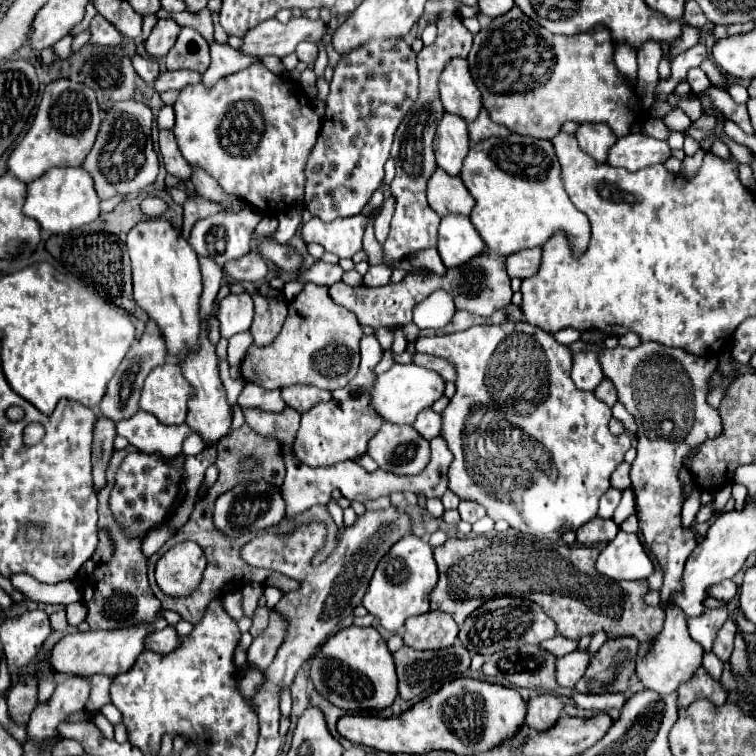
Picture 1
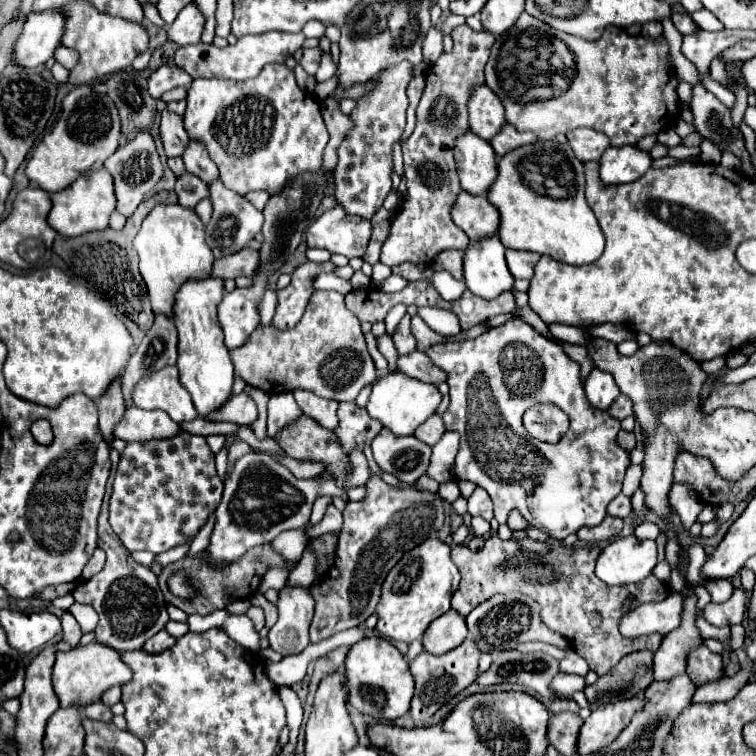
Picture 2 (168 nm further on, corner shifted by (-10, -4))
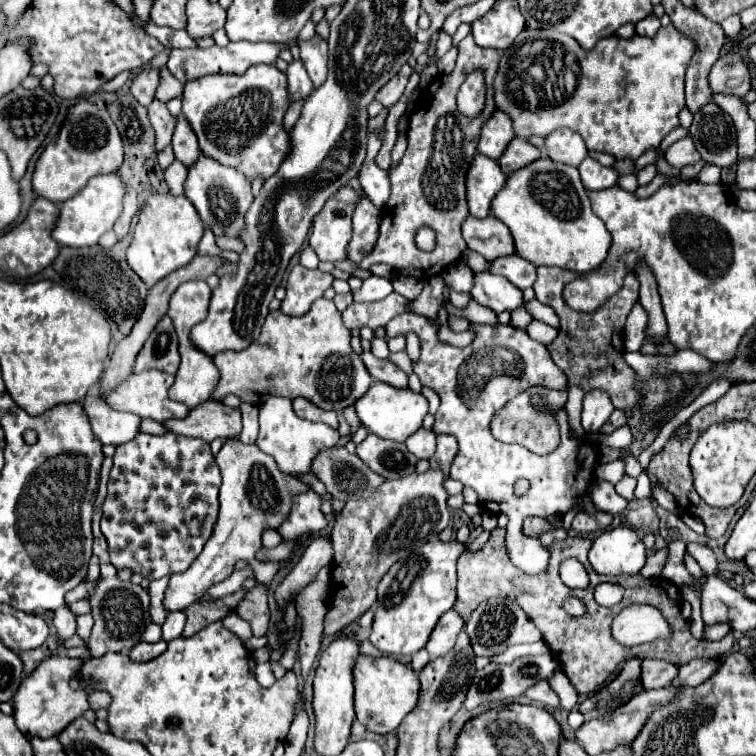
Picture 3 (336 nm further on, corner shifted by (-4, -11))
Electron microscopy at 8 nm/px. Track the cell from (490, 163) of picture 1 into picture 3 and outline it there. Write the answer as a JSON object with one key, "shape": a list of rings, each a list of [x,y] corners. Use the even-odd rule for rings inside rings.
{"shape":[[[541,156],[507,176],[505,188],[491,202],[491,212],[511,232],[515,252],[535,266],[559,266],[571,272],[591,272],[607,256],[611,234],[593,214],[579,170]]]}

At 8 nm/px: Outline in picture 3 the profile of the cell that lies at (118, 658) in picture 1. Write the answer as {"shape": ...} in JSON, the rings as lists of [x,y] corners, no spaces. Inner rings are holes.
{"shape":[[[53,656],[49,660],[43,660],[19,686],[13,698],[15,708],[13,718],[17,722],[17,728],[27,738],[57,736],[65,726],[69,726],[75,718],[83,716],[89,710],[89,692],[95,688],[89,678],[81,676],[81,664],[83,664],[81,658]],[[73,680],[79,682],[79,688],[71,688]]]}

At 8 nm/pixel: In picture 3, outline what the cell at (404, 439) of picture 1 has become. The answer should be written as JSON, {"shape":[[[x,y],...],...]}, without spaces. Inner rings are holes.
{"shape":[[[369,434],[359,446],[357,456],[383,478],[403,478],[415,472],[417,458],[407,450],[405,444],[383,440]]]}

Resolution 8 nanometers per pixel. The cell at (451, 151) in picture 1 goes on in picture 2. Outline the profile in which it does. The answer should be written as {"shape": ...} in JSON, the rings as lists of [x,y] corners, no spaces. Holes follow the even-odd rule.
{"shape":[[[469,131],[463,137],[459,137],[457,151],[461,153],[461,161],[457,161],[457,169],[459,169],[459,179],[461,179],[463,191],[467,191],[471,195],[483,195],[483,193],[487,193],[489,187],[497,179],[497,155],[495,155],[491,143],[483,141],[481,137],[475,137],[475,133]]]}

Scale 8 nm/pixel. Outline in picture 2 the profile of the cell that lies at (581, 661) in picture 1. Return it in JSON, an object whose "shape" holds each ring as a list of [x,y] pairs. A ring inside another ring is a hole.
{"shape":[[[557,673],[549,685],[551,693],[559,699],[569,699],[575,691],[585,689],[583,685],[583,677],[579,675],[567,675],[567,673]]]}

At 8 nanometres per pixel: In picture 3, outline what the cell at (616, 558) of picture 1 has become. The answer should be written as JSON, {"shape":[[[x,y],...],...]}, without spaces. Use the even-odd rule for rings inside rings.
{"shape":[[[627,526],[603,532],[589,550],[589,562],[603,576],[637,576],[645,566],[645,546],[635,530]]]}

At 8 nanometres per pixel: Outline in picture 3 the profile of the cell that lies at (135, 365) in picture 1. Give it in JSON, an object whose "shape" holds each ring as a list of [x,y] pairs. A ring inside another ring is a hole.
{"shape":[[[167,316],[159,320],[151,336],[147,338],[145,346],[137,354],[135,368],[133,372],[143,372],[143,370],[163,370],[169,374],[175,374],[179,366],[179,356],[177,356],[177,336],[173,330],[173,324]]]}

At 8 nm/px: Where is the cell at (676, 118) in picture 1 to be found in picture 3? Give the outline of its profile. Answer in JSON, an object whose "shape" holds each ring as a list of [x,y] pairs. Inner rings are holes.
{"shape":[[[689,136],[683,138],[683,140],[673,142],[673,144],[667,148],[665,158],[667,158],[667,162],[669,162],[671,166],[675,166],[675,168],[683,168],[683,166],[695,164],[695,162],[701,160],[699,154],[697,154],[697,150],[695,150],[695,146],[693,146],[693,140],[691,140]]]}

